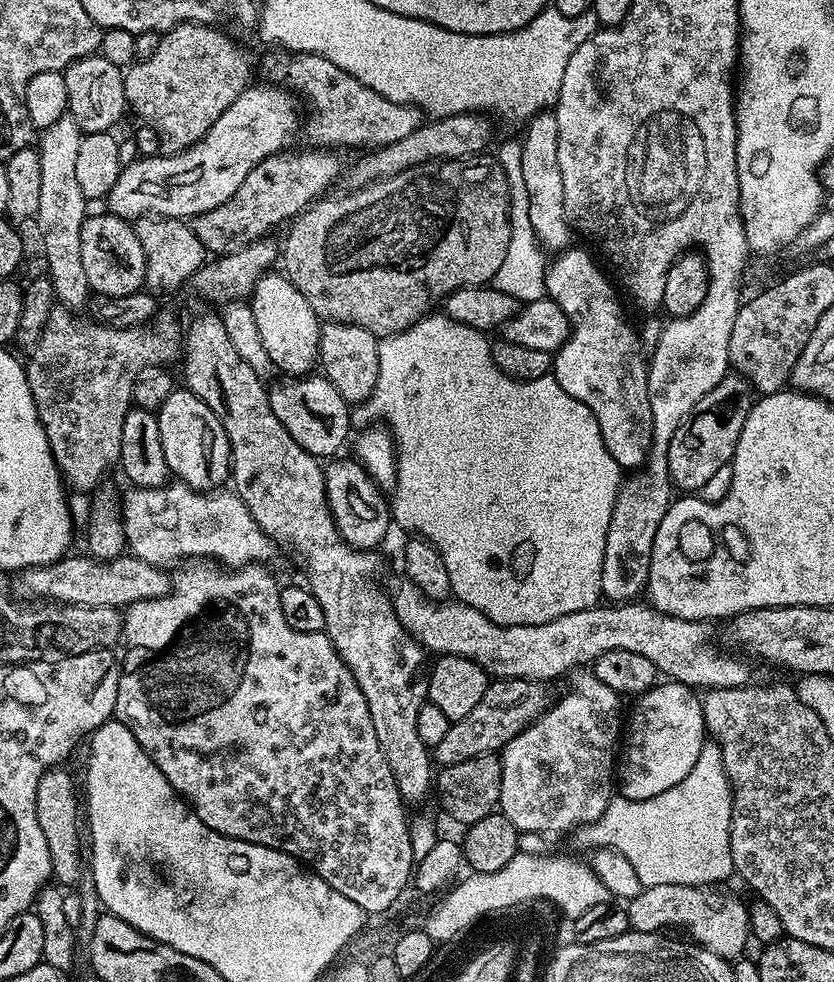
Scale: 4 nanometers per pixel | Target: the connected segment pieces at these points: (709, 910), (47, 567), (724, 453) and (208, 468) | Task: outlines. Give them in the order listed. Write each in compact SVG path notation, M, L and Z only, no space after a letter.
M669 885L643 887L640 895L627 903L628 920L635 932L663 931L667 925L684 928L695 943L703 945L712 953L732 962L739 959L746 944L750 942L751 928L747 905L736 897L724 894L712 886Z
M125 554L113 560L93 560L91 555L84 556L65 555L55 564L44 564L41 568L25 568L19 573L20 576L14 580L14 584L24 592L29 592L29 597L43 598L48 602L57 604L81 604L82 606L106 606L107 608L119 608L121 610L134 602L162 598L172 591L172 579L163 567L147 564L145 560L131 554Z
M729 374L722 378L722 382L718 382L718 386L714 386L714 390L710 390L710 394L706 394L698 402L698 406L694 406L694 410L690 410L690 414L686 414L686 418L682 422L682 426L678 426L678 431L674 433L674 438L670 438L670 446L668 447L668 478L672 481L677 489L685 488L685 493L699 493L702 486L706 486L706 482L710 482L710 478L714 478L714 474L718 474L718 470L729 467L732 463L732 456L736 452L738 446L738 438L742 434L742 426L746 426L746 418L748 411L754 403L754 389L744 376Z
M177 387L162 402L156 412L158 430L162 434L162 450L166 454L166 466L169 473L179 483L189 484L197 492L211 492L219 489L223 480L227 481L232 466L230 442L222 422L187 387Z

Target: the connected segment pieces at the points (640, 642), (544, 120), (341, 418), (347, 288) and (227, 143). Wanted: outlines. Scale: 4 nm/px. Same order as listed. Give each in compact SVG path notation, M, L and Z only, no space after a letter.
M400 578L400 581L390 588L390 595L398 622L402 622L402 626L425 650L429 653L436 652L437 657L470 658L478 662L478 666L482 666L492 678L545 682L544 680L552 680L555 676L566 675L571 668L580 670L585 666L595 665L597 658L610 650L630 650L634 654L642 654L642 658L650 658L650 662L654 662L657 673L664 675L665 672L668 675L665 677L669 681L685 684L687 688L697 690L737 688L753 679L752 668L748 665L751 663L747 659L731 651L715 652L714 649L708 648L709 625L707 623L674 618L644 602L624 602L619 606L604 606L608 608L597 606L578 610L574 614L562 614L562 618L554 618L554 622L506 628L502 624L495 624L493 620L486 618L486 614L474 610L468 604L427 600L422 590L418 590L418 586L414 586L414 582L406 578Z
M543 110L527 121L526 134L522 136L522 176L528 191L529 215L540 246L552 254L563 251L570 243L572 227L565 208L562 170L558 163L558 122L555 113Z
M309 374L307 376L281 375L268 388L270 410L274 410L274 418L286 426L286 434L317 458L332 458L348 440L348 431L352 428L352 420L348 417L350 406L334 390L334 386L323 374Z
M465 158L463 160L433 160L430 164L419 164L410 170L402 170L402 174L391 176L389 180L378 180L374 184L368 184L364 188L357 188L355 190L345 191L345 196L332 196L329 200L327 198L320 198L311 206L304 209L295 220L291 221L290 227L287 229L288 237L284 240L284 248L282 244L282 264L284 260L284 268L282 268L283 275L288 277L289 282L293 284L297 290L306 298L306 302L310 302L310 306L316 311L317 316L323 318L325 321L337 320L343 324L353 324L354 326L362 326L362 330L370 330L378 338L386 336L393 336L402 330L409 328L411 324L417 324L423 316L429 315L433 311L432 308L439 305L441 302L447 300L451 292L456 292L460 288L475 288L477 286L487 285L489 282L495 281L498 274L498 266L502 266L502 258L506 258L506 246L510 246L510 214L508 213L508 184L507 174L503 171L500 164L495 159L480 160L484 158Z
M263 82L253 83L240 96L240 99L230 102L226 114L210 126L210 130L194 146L190 146L185 152L176 152L172 156L157 154L154 156L142 156L121 169L119 178L108 192L106 206L111 215L121 217L129 222L142 216L174 216L177 218L195 218L201 216L206 210L214 210L214 206L222 206L226 198L242 186L246 174L258 166L272 153L281 151L284 143L296 132L296 127L302 124L302 108L297 97L287 87L279 84Z

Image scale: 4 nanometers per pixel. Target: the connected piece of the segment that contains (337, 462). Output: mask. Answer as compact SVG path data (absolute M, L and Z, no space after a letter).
M332 458L323 465L328 505L336 523L336 529L347 544L354 548L372 550L377 547L384 527L390 524L390 504L385 493L368 477L368 471L359 460Z

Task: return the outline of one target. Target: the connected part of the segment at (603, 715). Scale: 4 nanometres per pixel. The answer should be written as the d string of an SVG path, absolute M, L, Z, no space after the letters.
M581 671L577 676L580 677L572 692L566 693L557 704L555 701L499 753L502 790L498 808L506 818L510 818L519 833L571 833L583 828L585 824L593 824L613 798L614 769L618 759L618 745L622 740L622 697L619 692L610 690L610 686L606 686L591 671Z

